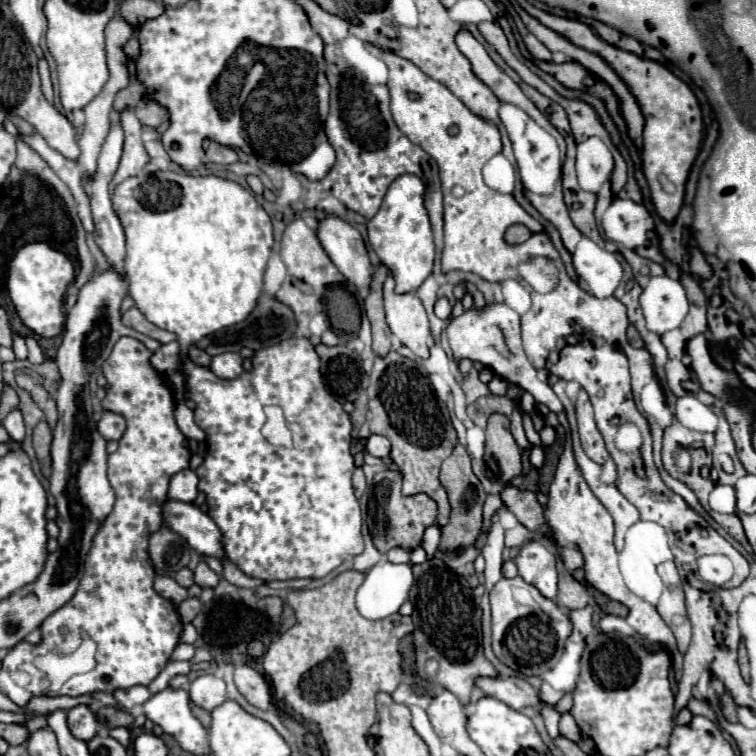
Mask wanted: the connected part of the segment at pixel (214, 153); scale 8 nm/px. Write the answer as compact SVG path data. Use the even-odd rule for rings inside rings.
M210 142L208 150L206 150L206 160L214 162L214 164L234 164L238 160L238 156L232 148L222 146L218 142Z

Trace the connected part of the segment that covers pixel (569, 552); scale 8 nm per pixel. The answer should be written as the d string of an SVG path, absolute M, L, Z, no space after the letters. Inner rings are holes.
M562 548L562 556L564 556L564 566L574 572L578 568L584 568L584 558L576 548Z

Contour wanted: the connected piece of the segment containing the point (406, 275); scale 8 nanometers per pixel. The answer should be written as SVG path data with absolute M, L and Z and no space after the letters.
M400 176L388 188L378 214L368 222L368 240L380 262L392 272L396 292L414 292L434 266L434 238L428 212L424 208L426 186L418 176Z

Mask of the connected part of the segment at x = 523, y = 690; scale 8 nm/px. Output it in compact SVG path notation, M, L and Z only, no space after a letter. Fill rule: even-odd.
M480 676L474 682L484 694L502 700L504 704L508 704L514 710L520 710L524 706L536 708L540 704L538 690L532 688L524 678L516 678L516 676L486 678L486 676Z

